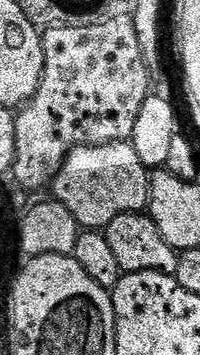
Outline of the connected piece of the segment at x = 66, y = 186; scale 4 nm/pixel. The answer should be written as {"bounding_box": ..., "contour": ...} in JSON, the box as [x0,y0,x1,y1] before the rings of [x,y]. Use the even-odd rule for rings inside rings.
{"bounding_box":[53,142,149,229],"contour":[[[130,142],[75,147],[53,175],[54,202],[65,205],[83,229],[105,229],[113,217],[139,213],[149,203],[149,171]]]}

